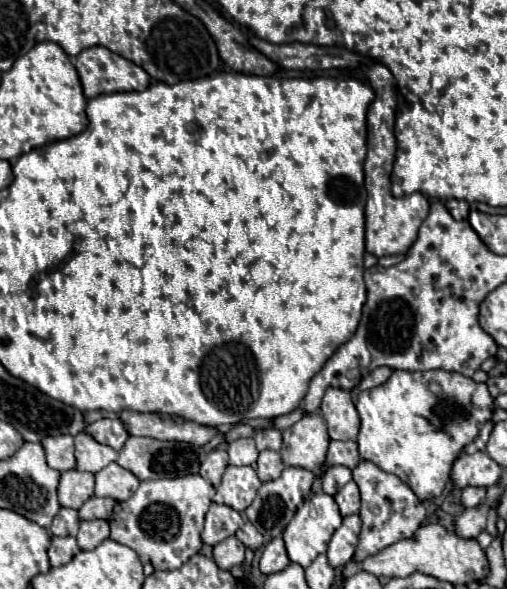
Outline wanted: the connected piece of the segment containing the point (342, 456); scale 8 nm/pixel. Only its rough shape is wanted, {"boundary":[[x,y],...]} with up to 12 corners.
{"boundary":[[355,440],[331,442],[327,464],[355,468],[359,452]]}

